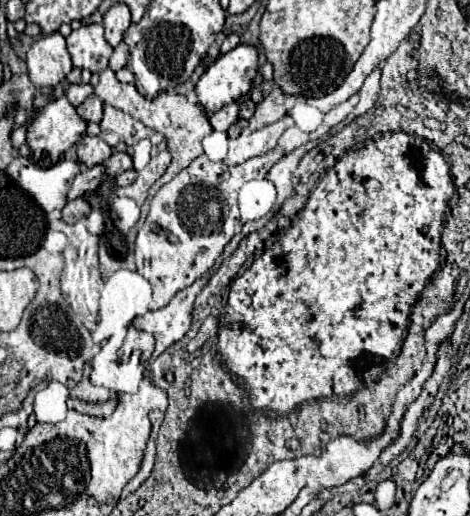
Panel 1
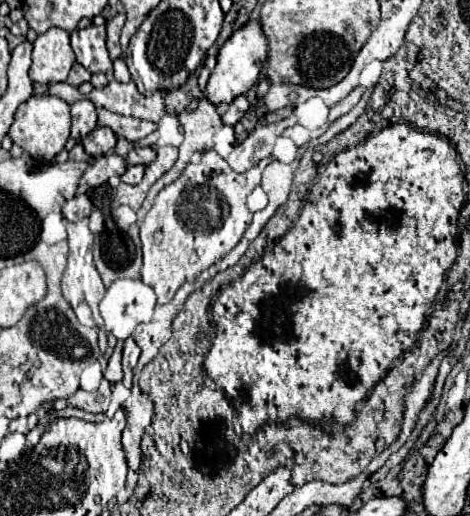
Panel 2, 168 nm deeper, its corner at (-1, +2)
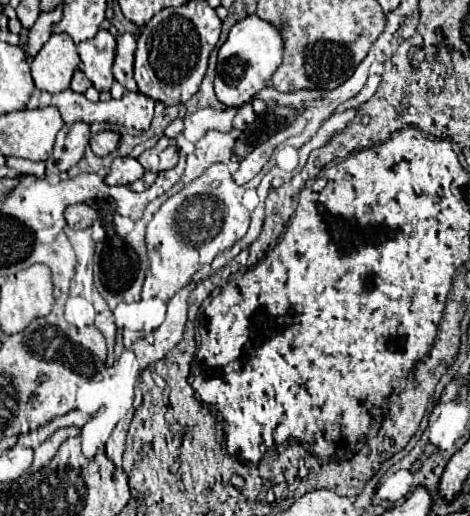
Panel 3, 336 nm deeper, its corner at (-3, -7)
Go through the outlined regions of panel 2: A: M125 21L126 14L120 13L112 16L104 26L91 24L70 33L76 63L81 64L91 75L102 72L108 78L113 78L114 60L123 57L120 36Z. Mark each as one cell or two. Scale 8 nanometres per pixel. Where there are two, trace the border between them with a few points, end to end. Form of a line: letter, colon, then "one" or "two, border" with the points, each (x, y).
A: two, border (106, 25), (105, 44), (108, 56), (113, 61)

